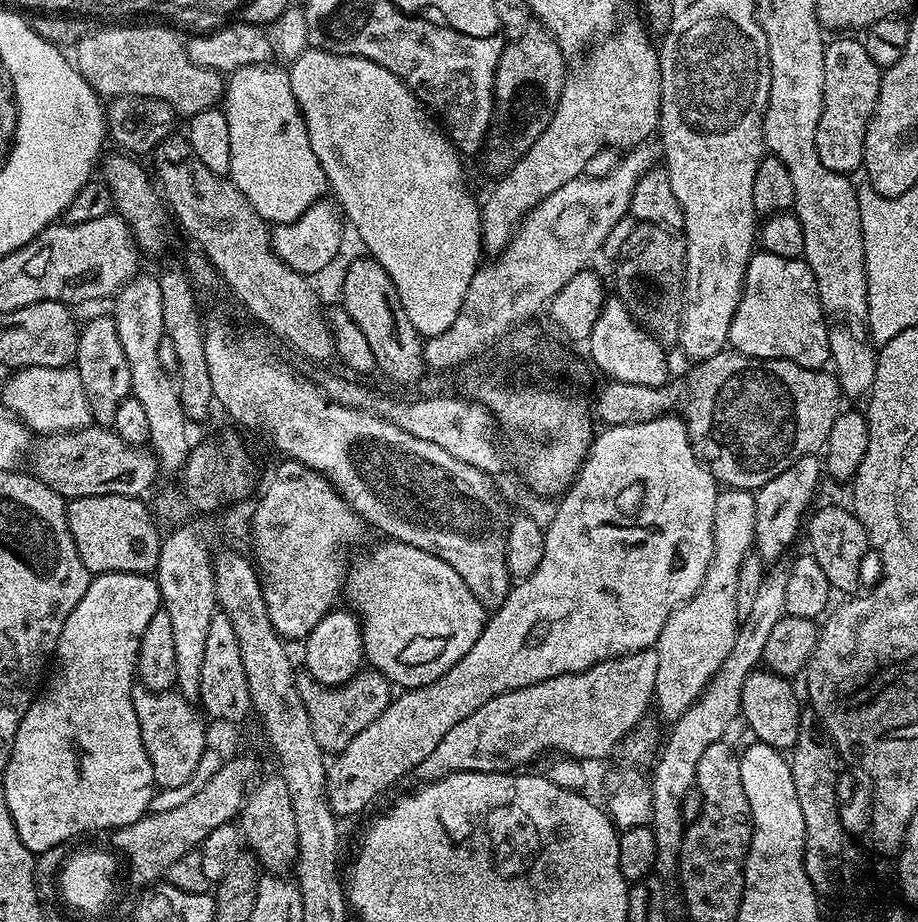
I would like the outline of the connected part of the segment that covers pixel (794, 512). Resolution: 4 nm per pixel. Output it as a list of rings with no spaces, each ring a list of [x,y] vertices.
[[[819,455],[803,456],[789,468],[782,470],[782,474],[778,474],[778,478],[770,478],[770,482],[755,489],[754,534],[756,539],[754,552],[762,561],[779,561],[776,559],[795,542],[796,535],[799,532],[801,535],[802,521],[809,511],[808,503],[811,502],[812,491],[815,490],[820,480],[820,472],[822,476],[822,460]]]

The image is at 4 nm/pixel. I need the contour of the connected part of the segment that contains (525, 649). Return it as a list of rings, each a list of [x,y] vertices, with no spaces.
[[[669,414],[658,416],[646,422],[634,422],[626,426],[605,427],[604,433],[597,435],[588,448],[588,457],[582,462],[580,473],[572,481],[568,491],[559,497],[556,504],[556,513],[553,521],[544,528],[544,549],[542,550],[542,562],[538,562],[538,570],[530,574],[530,578],[513,583],[508,590],[508,597],[502,602],[502,606],[495,609],[487,617],[482,634],[478,642],[442,678],[430,682],[421,688],[409,688],[401,691],[393,699],[386,710],[362,734],[357,734],[346,746],[346,750],[335,753],[328,764],[328,805],[337,817],[352,816],[360,812],[375,796],[380,796],[391,784],[399,782],[403,776],[407,777],[428,757],[434,746],[446,738],[446,734],[462,718],[470,718],[478,706],[486,706],[490,698],[498,694],[506,694],[510,690],[518,690],[522,686],[534,686],[534,682],[546,682],[546,678],[554,678],[571,672],[585,672],[593,668],[595,664],[601,664],[607,660],[613,660],[619,656],[625,656],[631,652],[641,652],[644,648],[655,645],[658,637],[662,634],[662,626],[666,626],[666,618],[675,608],[681,608],[683,604],[696,593],[702,586],[702,578],[706,578],[706,570],[712,561],[714,554],[714,506],[718,495],[718,481],[708,473],[708,469],[700,463],[696,457],[692,443],[688,440],[688,431],[684,428],[684,421],[679,415]]]

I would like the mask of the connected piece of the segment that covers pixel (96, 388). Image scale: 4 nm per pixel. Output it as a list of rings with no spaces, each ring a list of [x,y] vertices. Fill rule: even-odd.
[[[111,315],[96,316],[88,325],[79,329],[76,338],[76,359],[74,367],[78,370],[78,378],[82,378],[82,387],[86,389],[86,398],[90,402],[92,419],[97,425],[114,425],[114,414],[118,414],[118,406],[126,397],[132,395],[129,363],[126,362],[125,351],[122,350],[122,344],[118,338],[118,326]]]

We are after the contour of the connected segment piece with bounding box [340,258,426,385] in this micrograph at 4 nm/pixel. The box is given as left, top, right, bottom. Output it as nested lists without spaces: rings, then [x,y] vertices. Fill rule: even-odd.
[[[363,259],[354,261],[344,272],[344,285],[340,288],[344,295],[342,306],[348,311],[350,318],[354,318],[358,330],[366,334],[366,342],[370,342],[370,350],[374,350],[377,369],[400,384],[415,385],[426,376],[425,337],[414,330],[414,322],[406,318],[406,310],[402,310],[398,290],[394,282],[390,282],[390,274],[386,274],[386,270],[382,270],[376,260]]]

